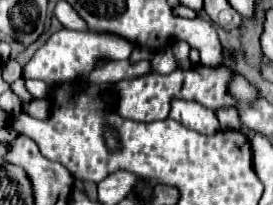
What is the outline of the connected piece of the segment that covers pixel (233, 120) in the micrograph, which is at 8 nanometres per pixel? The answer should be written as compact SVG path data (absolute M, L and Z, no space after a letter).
M220 108L220 110L216 110L216 116L218 116L222 130L238 130L240 128L238 110L234 110L234 108Z

